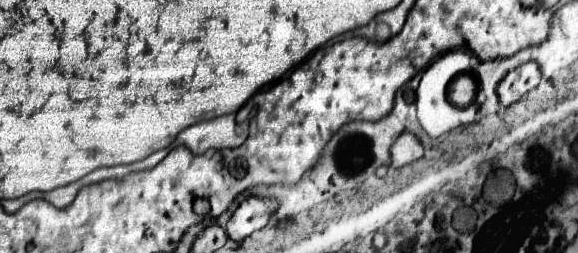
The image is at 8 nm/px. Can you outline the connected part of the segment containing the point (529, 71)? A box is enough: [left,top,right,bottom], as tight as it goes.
[497,61,541,105]

